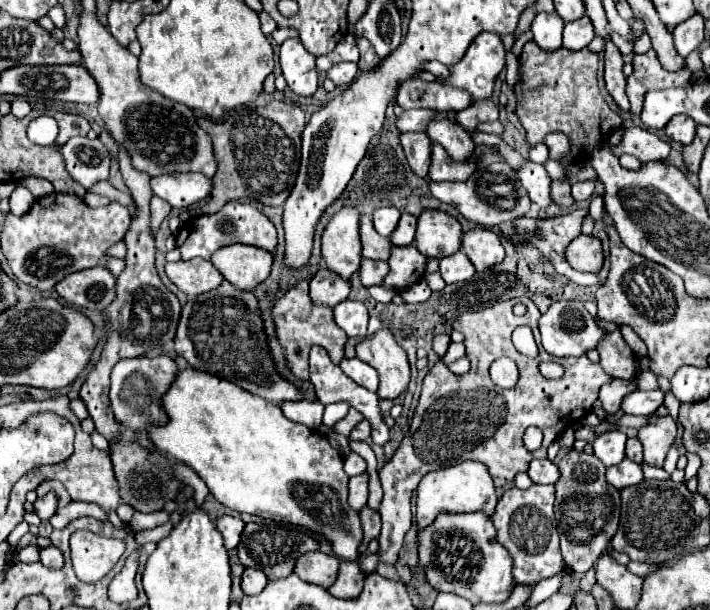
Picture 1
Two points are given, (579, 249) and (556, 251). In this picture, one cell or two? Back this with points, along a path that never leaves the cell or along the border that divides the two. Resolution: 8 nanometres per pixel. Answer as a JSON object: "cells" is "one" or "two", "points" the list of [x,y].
{"cells":"two","points":[[581,233],[575,240],[570,242],[566,250],[566,260],[578,272],[598,275]]}

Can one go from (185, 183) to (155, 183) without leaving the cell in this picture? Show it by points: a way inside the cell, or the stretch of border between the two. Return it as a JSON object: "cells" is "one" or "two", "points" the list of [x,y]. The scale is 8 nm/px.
{"cells":"one","points":[[171,188]]}

